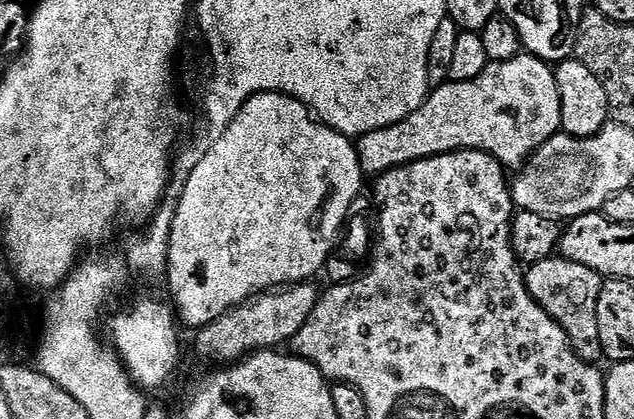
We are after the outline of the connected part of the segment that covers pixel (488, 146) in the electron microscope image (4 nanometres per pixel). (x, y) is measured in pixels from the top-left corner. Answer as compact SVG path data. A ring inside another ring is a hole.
M518 56L507 60L506 62L495 62L486 66L485 71L480 74L475 80L470 82L450 82L446 81L445 85L436 87L432 91L433 95L422 104L421 107L410 109L409 113L406 114L405 119L402 122L397 123L395 126L388 126L382 130L376 130L370 134L363 134L360 138L356 139L355 151L356 151L356 162L360 167L362 175L369 176L380 176L386 174L389 170L394 170L397 166L406 166L409 162L417 162L420 158L430 158L436 154L450 154L456 150L481 150L484 154L491 154L498 162L501 163L502 167L509 168L520 168L525 165L530 154L534 150L539 149L544 142L548 142L550 138L554 137L558 133L559 126L556 121L549 122L549 117L554 117L555 114L555 90L552 85L545 86L544 78L551 74L550 67L546 63L542 62L540 58L534 58L532 56Z

